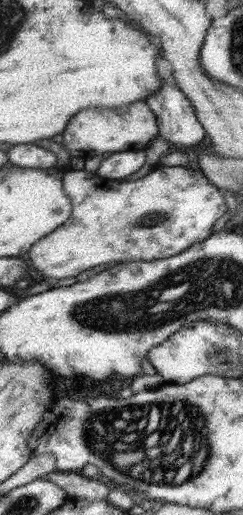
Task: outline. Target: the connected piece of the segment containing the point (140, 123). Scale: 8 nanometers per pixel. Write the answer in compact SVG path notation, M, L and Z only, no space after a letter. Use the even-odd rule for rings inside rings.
M144 102L130 104L122 114L120 110L104 110L104 112L82 110L66 126L66 132L62 134L64 136L62 144L72 156L74 152L104 154L104 152L124 152L124 150L144 151L148 143L159 135L159 130L154 114Z

